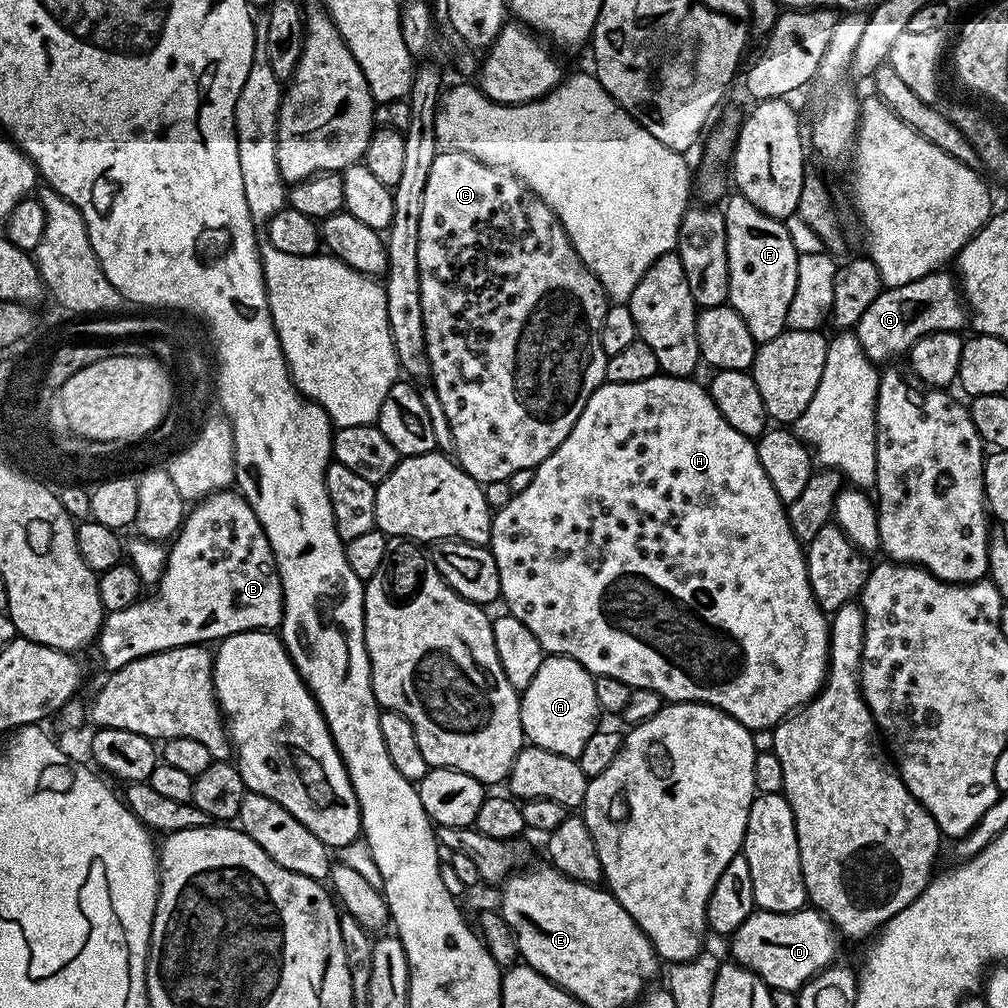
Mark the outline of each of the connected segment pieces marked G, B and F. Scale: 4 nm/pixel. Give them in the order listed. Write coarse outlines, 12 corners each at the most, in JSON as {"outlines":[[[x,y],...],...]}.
{"outlines":[[[951,271],[884,288],[855,326],[873,362],[931,332],[960,332],[966,301]],[[236,490],[187,509],[160,596],[100,625],[109,673],[276,630],[272,547]],[[729,195],[728,304],[757,345],[787,329],[785,221]]]}

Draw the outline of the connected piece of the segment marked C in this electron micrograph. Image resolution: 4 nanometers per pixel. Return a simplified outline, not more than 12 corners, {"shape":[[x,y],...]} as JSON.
{"shape":[[437,151],[422,318],[454,459],[535,469],[605,383],[604,288]]}

